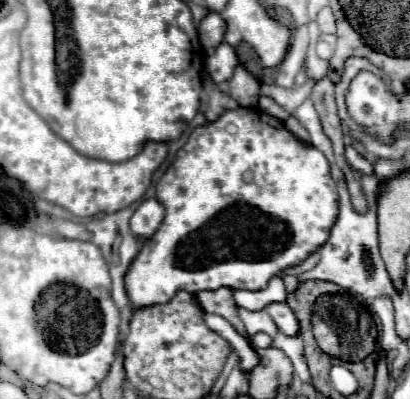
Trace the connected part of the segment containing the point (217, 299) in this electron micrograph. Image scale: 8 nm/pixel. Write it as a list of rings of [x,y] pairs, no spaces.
[[[219,288],[219,290],[205,290],[197,294],[197,300],[205,312],[213,312],[223,316],[227,322],[233,324],[233,328],[247,340],[247,332],[243,322],[239,320],[237,314],[237,304],[233,300],[233,292],[229,288]]]

